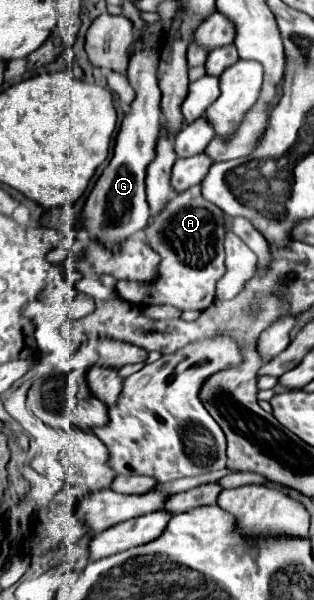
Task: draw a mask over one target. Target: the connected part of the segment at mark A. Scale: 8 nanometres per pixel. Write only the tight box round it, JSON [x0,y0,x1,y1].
[116,186,224,310]

